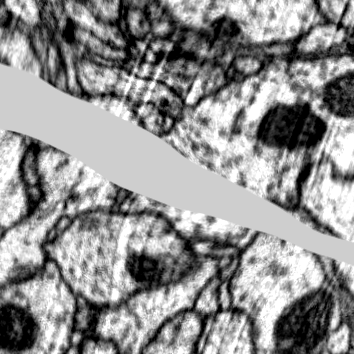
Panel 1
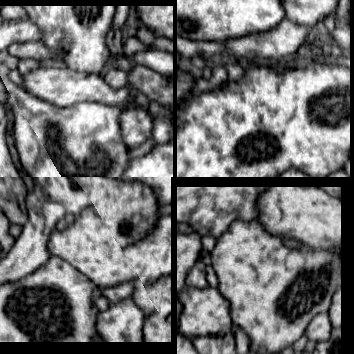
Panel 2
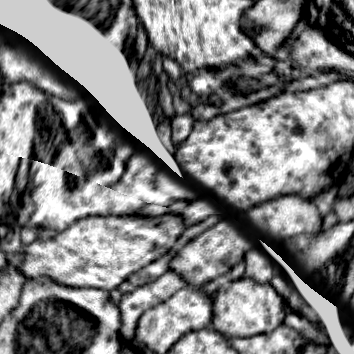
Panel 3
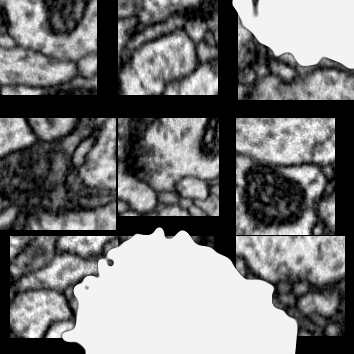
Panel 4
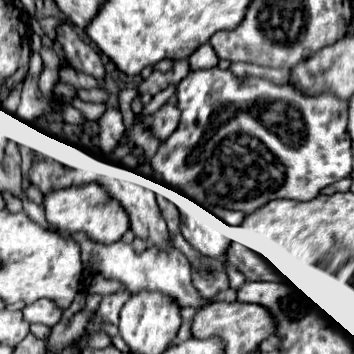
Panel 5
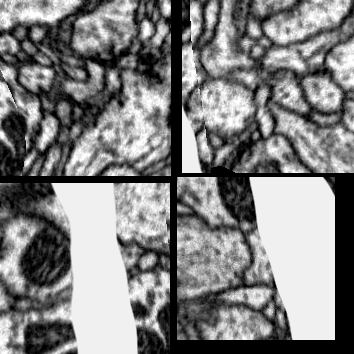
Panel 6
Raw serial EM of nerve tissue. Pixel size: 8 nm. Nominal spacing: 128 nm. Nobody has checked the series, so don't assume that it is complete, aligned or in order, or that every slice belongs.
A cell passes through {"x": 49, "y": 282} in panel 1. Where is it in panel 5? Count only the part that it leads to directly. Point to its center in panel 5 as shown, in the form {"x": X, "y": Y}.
{"x": 314, "y": 345}

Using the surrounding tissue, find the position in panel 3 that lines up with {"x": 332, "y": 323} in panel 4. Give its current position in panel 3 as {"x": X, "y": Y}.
{"x": 198, "y": 104}

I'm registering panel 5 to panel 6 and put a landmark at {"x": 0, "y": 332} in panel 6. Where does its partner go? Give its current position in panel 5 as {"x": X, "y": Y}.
{"x": 327, "y": 112}

